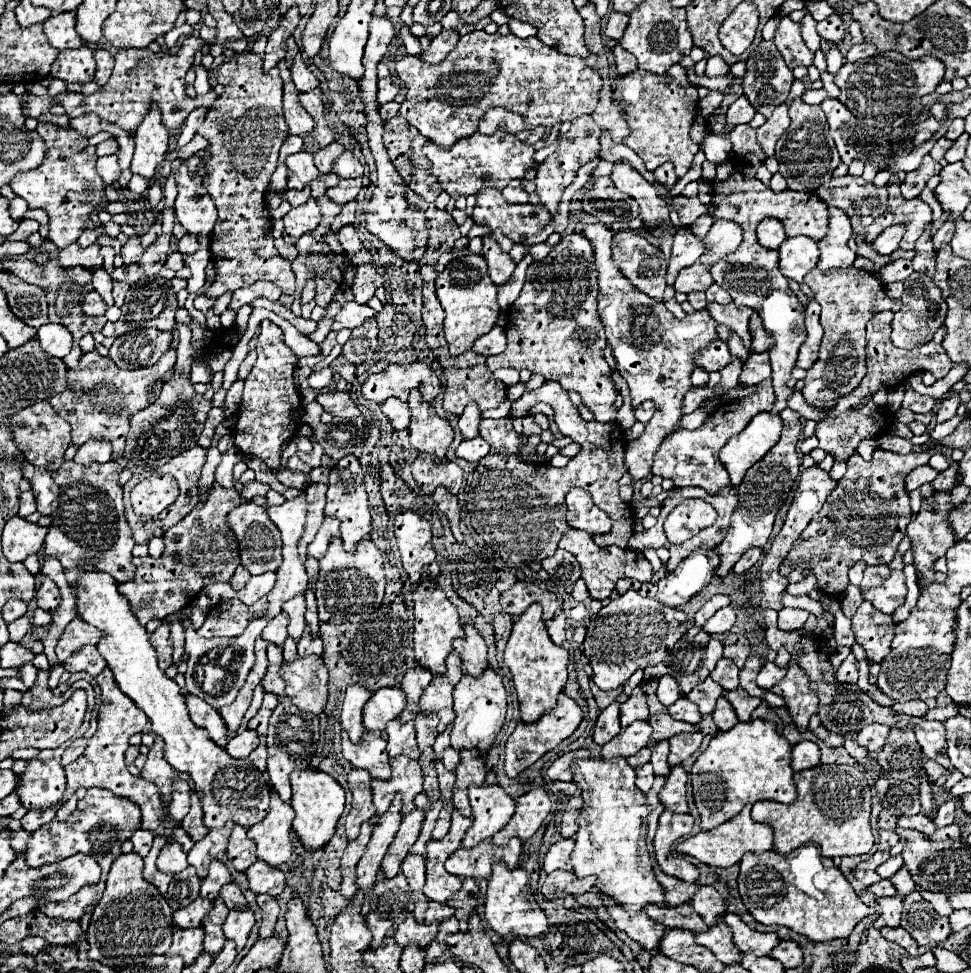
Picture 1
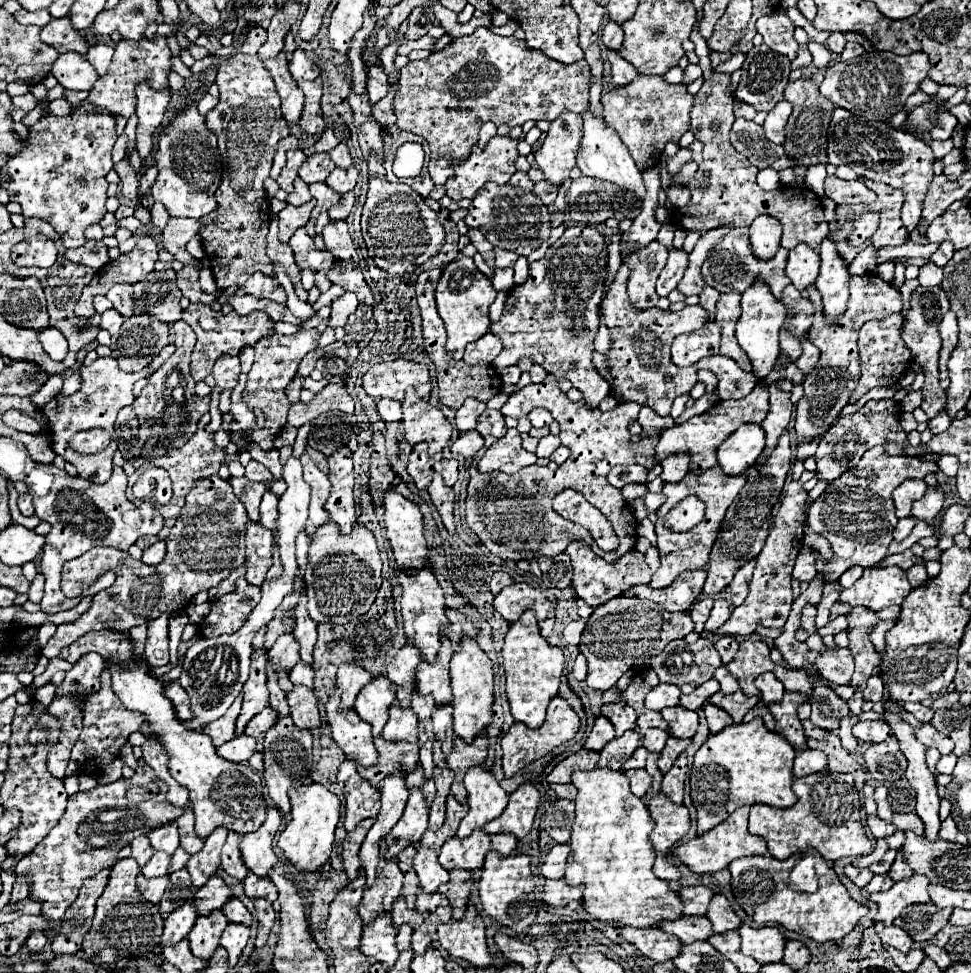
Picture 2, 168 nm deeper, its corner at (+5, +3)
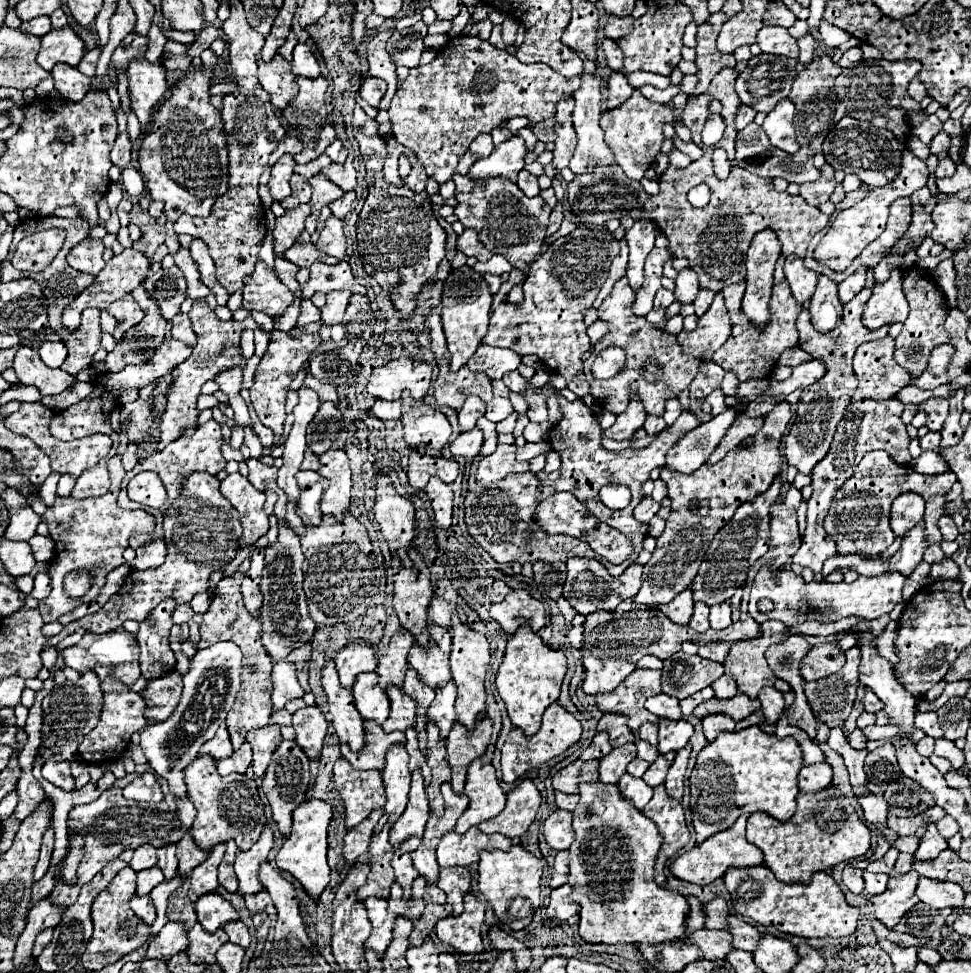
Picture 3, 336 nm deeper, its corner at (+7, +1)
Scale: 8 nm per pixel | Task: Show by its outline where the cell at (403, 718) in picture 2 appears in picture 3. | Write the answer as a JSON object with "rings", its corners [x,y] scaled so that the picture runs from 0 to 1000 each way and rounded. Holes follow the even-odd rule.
{"rings":[[[406,704],[398,706],[395,710],[402,718],[402,735],[393,747],[398,753],[402,753],[402,751],[414,751],[416,753],[420,747],[426,745],[428,723],[420,712],[416,712],[414,708],[410,708]]]}

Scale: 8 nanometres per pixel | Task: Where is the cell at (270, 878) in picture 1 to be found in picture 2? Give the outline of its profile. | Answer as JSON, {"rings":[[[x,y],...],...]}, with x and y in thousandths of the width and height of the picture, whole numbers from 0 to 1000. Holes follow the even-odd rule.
{"rings":[[[255,895],[253,903],[251,903],[251,916],[257,924],[266,924],[266,922],[272,922],[276,926],[286,924],[286,914],[280,908],[280,903],[278,901],[266,901],[260,895]]]}

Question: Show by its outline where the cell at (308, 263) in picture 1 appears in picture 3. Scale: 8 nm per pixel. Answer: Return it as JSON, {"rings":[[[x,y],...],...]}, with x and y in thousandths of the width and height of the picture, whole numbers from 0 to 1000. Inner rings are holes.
{"rings":[[[315,237],[309,239],[309,244],[305,246],[305,250],[292,260],[292,266],[301,268],[307,274],[319,274],[323,268],[336,268],[340,264],[336,264],[334,260],[330,260],[323,250],[319,248],[319,242]]]}

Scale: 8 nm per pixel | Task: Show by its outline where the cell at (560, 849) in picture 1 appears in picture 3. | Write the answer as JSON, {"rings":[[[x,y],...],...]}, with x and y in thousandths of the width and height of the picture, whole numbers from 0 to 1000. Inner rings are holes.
{"rings":[[[575,875],[573,877],[573,883],[571,883],[571,893],[568,893],[568,903],[566,903],[566,912],[573,914],[573,912],[579,912],[585,908],[585,875]]]}

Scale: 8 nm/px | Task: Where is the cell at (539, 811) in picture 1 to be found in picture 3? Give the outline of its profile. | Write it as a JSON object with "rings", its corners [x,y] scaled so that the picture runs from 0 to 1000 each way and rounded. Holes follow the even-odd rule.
{"rings":[[[540,801],[523,815],[519,834],[503,844],[496,844],[492,852],[496,856],[517,856],[525,862],[533,862],[544,854],[546,846],[550,844],[556,823],[558,819],[552,807],[546,801]]]}

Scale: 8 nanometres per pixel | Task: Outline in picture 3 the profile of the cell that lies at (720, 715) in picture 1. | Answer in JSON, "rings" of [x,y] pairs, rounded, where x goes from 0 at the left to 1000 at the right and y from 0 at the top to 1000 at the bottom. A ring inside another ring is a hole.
{"rings":[[[729,735],[727,739],[723,739],[725,745],[725,755],[729,762],[735,762],[739,757],[739,753],[744,751],[756,751],[756,739],[748,737],[748,735]]]}

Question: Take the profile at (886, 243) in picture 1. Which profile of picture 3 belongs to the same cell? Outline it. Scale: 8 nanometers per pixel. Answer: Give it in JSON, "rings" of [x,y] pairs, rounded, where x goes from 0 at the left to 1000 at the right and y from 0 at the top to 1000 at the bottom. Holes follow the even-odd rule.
{"rings":[[[884,276],[880,283],[871,285],[871,287],[863,293],[865,311],[871,313],[871,311],[877,309],[890,295],[892,295],[892,276]]]}

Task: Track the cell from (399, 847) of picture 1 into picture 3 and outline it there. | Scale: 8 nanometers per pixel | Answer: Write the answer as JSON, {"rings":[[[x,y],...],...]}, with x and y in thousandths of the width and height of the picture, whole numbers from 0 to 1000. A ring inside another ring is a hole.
{"rings":[[[424,792],[424,809],[422,809],[422,821],[418,827],[418,834],[412,838],[412,842],[406,846],[402,854],[402,866],[410,868],[414,862],[420,862],[422,858],[435,860],[439,844],[441,844],[443,831],[441,831],[441,819],[435,805],[435,792]]]}

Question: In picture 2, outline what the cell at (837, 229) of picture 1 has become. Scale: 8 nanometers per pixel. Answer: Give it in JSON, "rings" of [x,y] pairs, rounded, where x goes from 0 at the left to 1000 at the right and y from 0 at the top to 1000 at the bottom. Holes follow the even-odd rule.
{"rings":[[[849,246],[844,252],[844,283],[840,287],[840,297],[849,307],[849,324],[853,330],[861,330],[865,322],[869,322],[873,311],[873,270],[861,258],[861,250],[857,246]]]}

